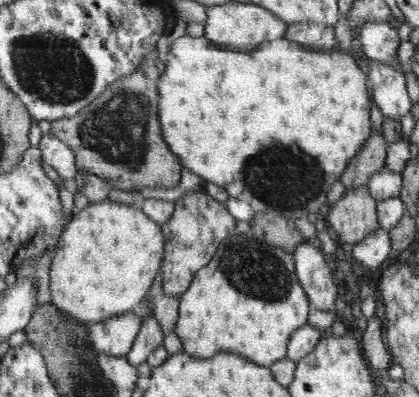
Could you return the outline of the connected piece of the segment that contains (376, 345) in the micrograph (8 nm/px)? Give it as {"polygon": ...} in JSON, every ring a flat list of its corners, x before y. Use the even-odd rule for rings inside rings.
{"polygon":[[376,315,369,322,369,328,364,331,362,348,366,353,366,360,375,372,387,370,392,365,391,352,383,336,383,326]]}

